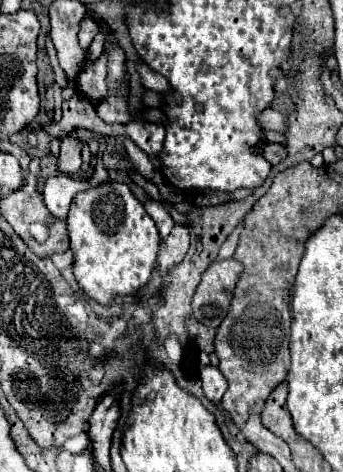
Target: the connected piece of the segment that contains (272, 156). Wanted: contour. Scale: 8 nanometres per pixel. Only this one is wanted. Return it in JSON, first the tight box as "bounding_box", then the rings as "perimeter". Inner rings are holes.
{"bounding_box":[255,143,285,165],"perimeter":[[[261,143],[255,147],[255,153],[259,153],[261,157],[265,157],[271,165],[277,165],[279,161],[285,159],[285,147],[279,143]]]}

